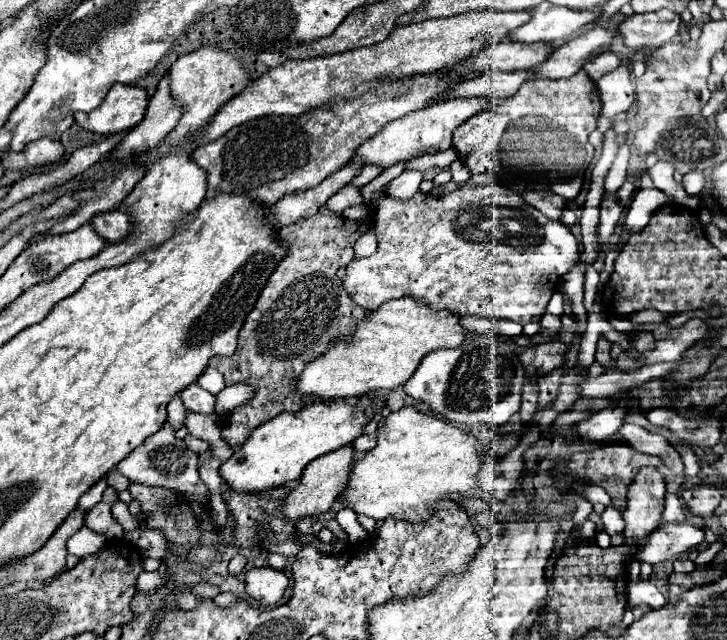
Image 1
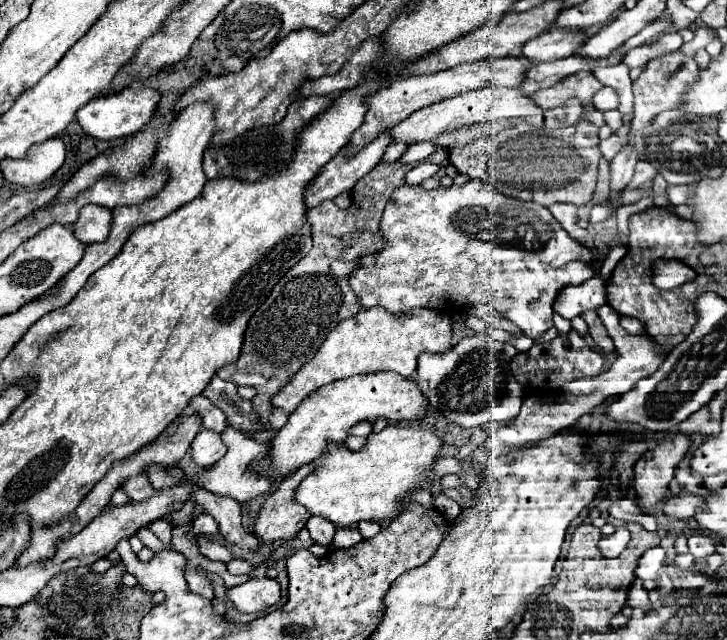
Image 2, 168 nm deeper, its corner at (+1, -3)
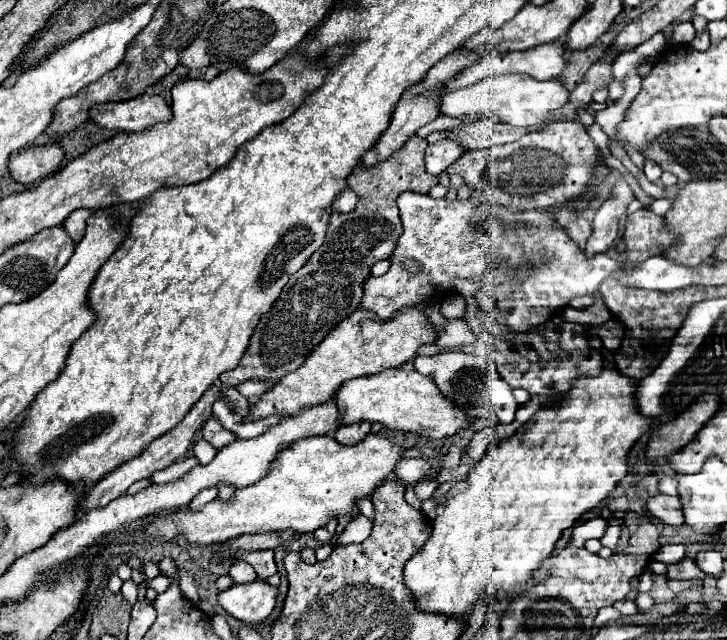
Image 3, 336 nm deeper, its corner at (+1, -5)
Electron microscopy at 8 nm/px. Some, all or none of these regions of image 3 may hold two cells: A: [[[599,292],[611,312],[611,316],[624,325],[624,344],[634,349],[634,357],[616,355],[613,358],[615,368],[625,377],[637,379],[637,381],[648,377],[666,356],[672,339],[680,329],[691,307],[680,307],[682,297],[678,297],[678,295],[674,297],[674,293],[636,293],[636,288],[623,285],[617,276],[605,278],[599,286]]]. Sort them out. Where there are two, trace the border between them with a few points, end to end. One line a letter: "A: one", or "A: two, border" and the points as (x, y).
A: one

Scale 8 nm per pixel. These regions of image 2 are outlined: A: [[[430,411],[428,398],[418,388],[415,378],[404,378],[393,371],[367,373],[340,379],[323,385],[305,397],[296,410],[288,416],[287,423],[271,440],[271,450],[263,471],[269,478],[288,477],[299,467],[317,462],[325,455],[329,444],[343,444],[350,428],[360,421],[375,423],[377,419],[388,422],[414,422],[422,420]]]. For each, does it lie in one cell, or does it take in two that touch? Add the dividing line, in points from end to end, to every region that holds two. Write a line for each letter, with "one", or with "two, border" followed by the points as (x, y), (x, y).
A: one

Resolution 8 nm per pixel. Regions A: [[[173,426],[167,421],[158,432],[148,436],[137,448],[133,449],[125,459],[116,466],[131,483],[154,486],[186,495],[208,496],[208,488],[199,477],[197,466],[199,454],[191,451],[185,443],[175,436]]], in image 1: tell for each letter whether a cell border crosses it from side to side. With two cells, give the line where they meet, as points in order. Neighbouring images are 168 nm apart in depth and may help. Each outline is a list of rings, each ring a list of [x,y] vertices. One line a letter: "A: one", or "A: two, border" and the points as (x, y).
A: one

